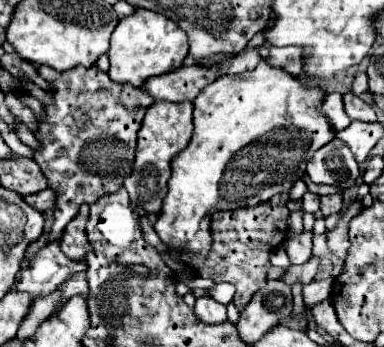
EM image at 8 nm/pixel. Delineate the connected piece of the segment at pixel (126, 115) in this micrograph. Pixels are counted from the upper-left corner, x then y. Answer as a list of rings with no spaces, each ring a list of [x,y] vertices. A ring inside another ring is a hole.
[[[40,66],[38,72],[54,86],[54,104],[48,106],[46,116],[40,118],[40,130],[36,132],[42,146],[34,154],[34,160],[46,174],[50,188],[58,190],[58,206],[54,208],[54,224],[48,240],[50,244],[62,240],[62,232],[78,214],[80,204],[90,204],[98,194],[122,188],[122,180],[130,174],[130,166],[134,164],[136,134],[146,108],[154,104],[154,98],[142,88],[118,86],[96,66],[76,66],[62,74]]]

